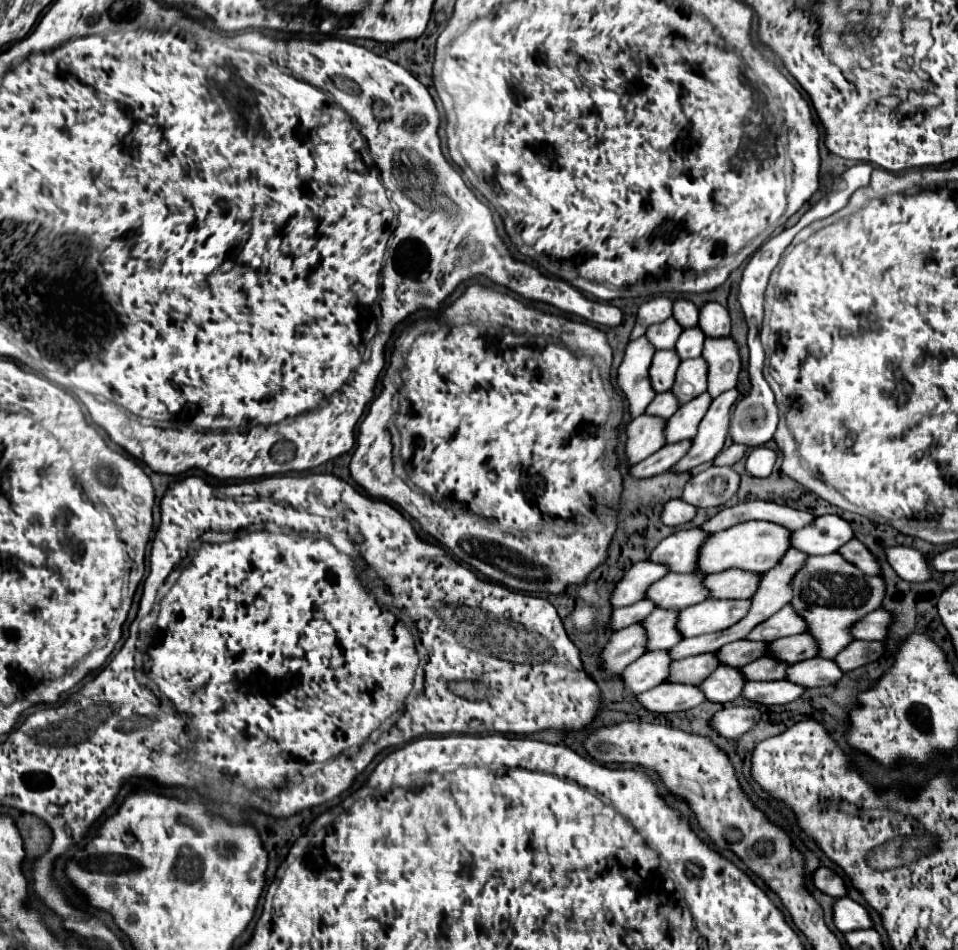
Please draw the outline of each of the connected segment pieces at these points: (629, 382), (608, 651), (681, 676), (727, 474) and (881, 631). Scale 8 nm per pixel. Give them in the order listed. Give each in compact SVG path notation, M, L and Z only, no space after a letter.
M643 335L629 343L625 359L619 367L619 379L617 385L623 389L629 401L629 411L633 417L643 415L649 403L655 399L655 389L649 379L649 367L655 355L653 343Z
M633 623L621 631L617 631L607 643L601 663L609 673L621 673L629 663L637 661L641 655L649 651L647 647L647 631L643 623Z
M701 653L693 657L685 657L679 661L673 661L673 671L667 681L675 683L703 683L717 667L719 667L717 653Z
M711 465L703 473L691 477L681 499L695 507L719 507L739 491L739 483L741 477L731 467Z
M877 609L869 613L865 619L857 621L853 627L855 639L867 639L867 641L885 641L889 627L893 623L893 613L887 609Z

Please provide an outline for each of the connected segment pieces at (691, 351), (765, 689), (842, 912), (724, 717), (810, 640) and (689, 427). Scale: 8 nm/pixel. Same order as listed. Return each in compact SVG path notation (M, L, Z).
M695 325L695 327L689 327L681 333L675 349L677 349L679 357L685 361L691 357L699 357L703 351L703 343L705 343L705 333L701 331L699 325Z
M787 679L783 681L769 681L769 683L761 683L761 681L749 681L745 685L743 695L755 703L765 703L765 705L785 705L791 703L795 699L799 699L803 693L807 691L807 687L791 683Z
M845 897L835 903L835 915L833 915L835 927L839 931L857 931L857 929L871 929L873 919L867 911L867 907L855 903L853 899Z
M725 707L715 713L713 727L719 735L727 739L739 739L761 719L761 711L757 707Z
M807 631L769 643L769 655L783 659L787 663L799 663L799 661L815 657L817 653L819 653L819 643Z
M703 393L691 399L689 403L685 403L681 411L677 411L677 415L669 417L669 423L665 429L667 443L677 443L681 439L691 439L693 435L697 435L697 425L703 421L711 403L713 403L713 397L709 393Z

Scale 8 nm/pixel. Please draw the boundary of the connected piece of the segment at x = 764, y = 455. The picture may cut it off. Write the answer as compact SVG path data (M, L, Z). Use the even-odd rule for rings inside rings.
M759 447L759 449L749 451L749 455L745 457L745 469L753 477L769 477L773 473L775 461L777 461L777 451Z

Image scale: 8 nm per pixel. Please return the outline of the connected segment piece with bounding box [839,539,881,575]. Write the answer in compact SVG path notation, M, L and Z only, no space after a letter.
M851 539L849 543L845 543L845 547L841 547L839 553L845 555L845 559L849 559L861 571L865 571L865 575L879 575L881 573L881 563L859 539Z

